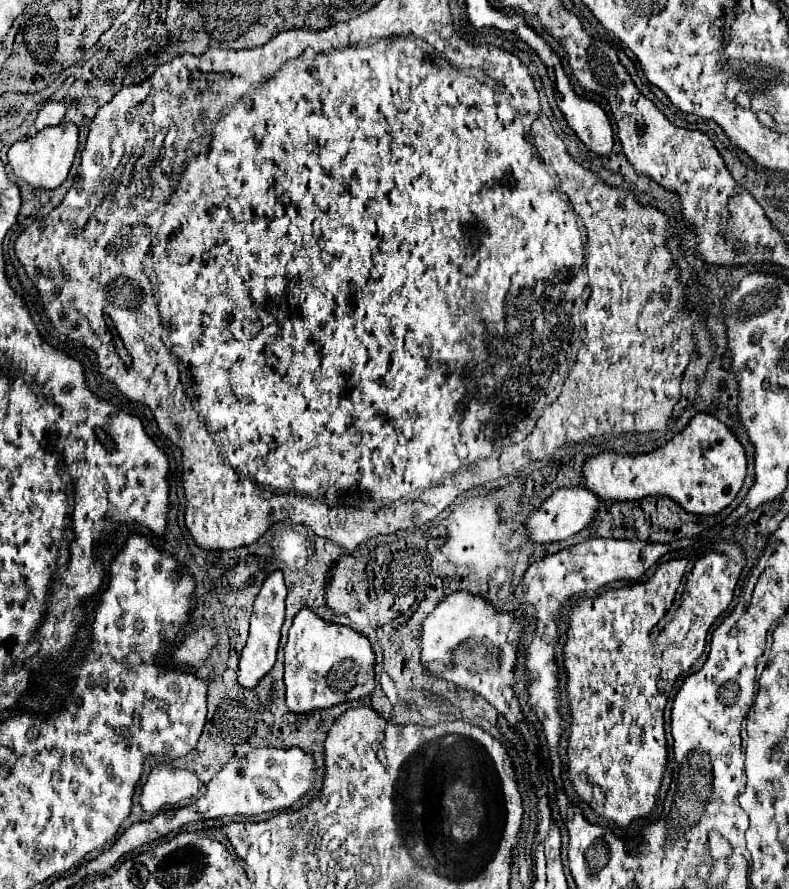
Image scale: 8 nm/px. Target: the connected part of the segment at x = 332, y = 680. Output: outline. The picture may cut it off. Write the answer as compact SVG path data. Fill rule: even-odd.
M302 609L294 617L294 623L288 631L288 643L284 647L284 685L286 685L286 705L292 713L326 709L338 703L370 695L374 689L374 653L370 641L350 627L324 621L310 609Z

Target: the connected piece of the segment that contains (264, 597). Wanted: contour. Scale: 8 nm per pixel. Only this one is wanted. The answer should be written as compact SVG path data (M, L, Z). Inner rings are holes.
M274 571L266 577L256 601L254 601L254 613L250 619L250 637L240 653L238 663L238 683L246 689L252 689L258 685L258 681L272 669L276 661L276 651L280 643L280 627L284 623L284 599L286 599L286 585L282 579L282 571Z

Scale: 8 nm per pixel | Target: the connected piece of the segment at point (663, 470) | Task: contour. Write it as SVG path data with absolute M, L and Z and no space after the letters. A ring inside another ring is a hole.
M696 413L682 433L678 433L664 447L644 455L624 455L616 451L604 451L588 459L582 467L582 485L600 497L600 501L638 501L650 495L666 495L680 503L688 513L714 515L728 507L742 487L746 475L746 455L732 431L708 413Z

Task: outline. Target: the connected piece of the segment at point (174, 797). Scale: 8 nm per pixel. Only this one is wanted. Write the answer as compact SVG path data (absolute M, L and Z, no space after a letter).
M158 763L150 769L148 783L142 785L140 805L146 813L154 815L164 805L178 805L184 799L198 795L198 777L184 769L174 769Z

